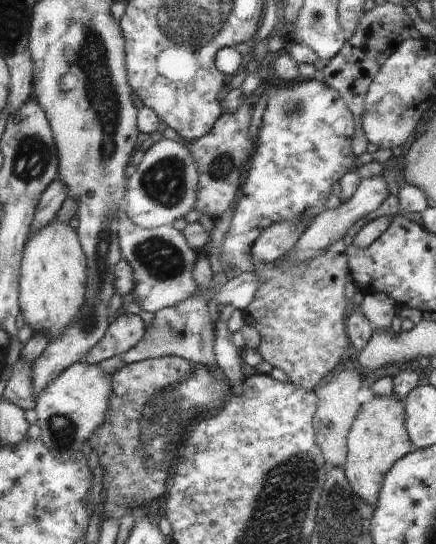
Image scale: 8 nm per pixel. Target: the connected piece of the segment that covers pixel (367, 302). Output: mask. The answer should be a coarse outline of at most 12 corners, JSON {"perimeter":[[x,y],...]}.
{"perimeter":[[364,293],[358,309],[372,330],[390,328],[398,306],[383,293]]}

